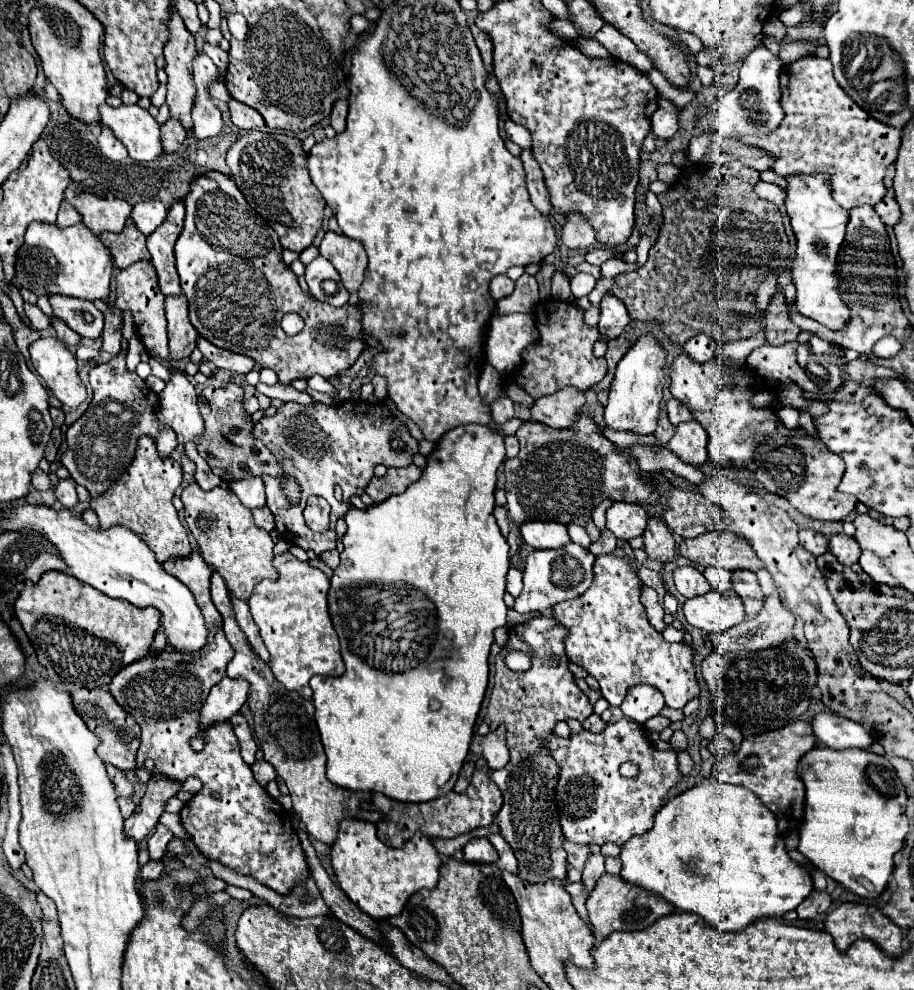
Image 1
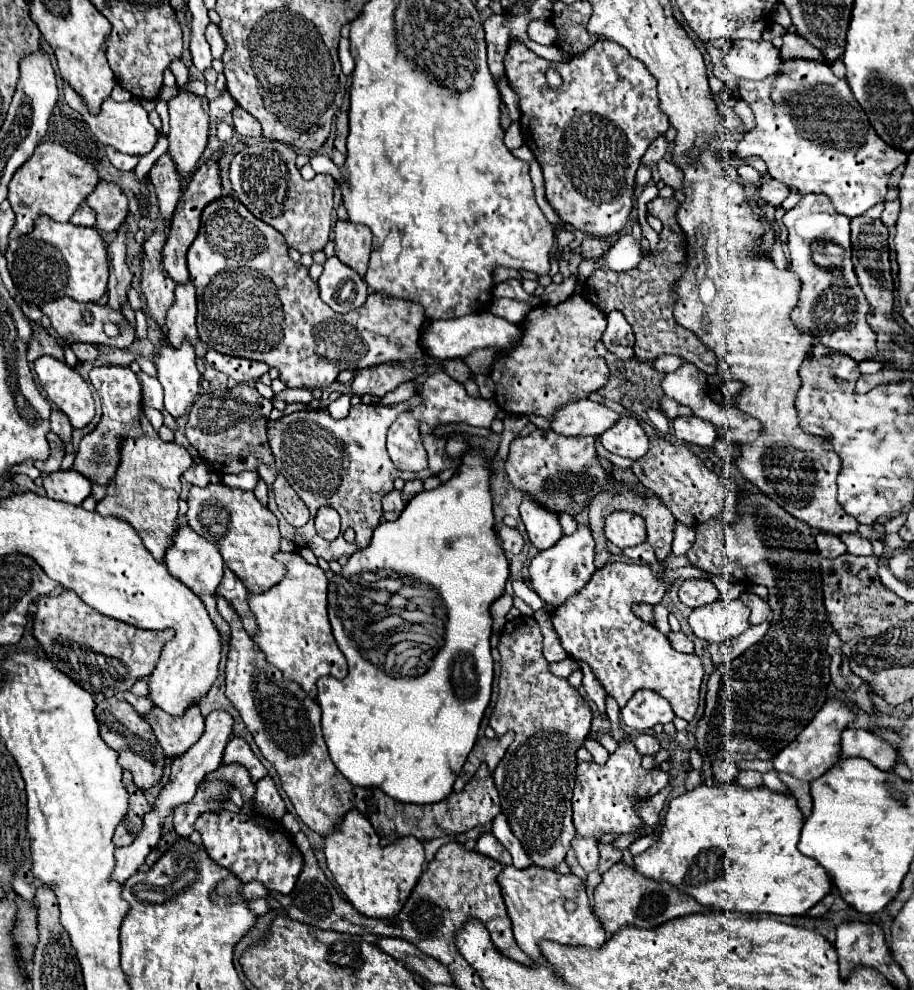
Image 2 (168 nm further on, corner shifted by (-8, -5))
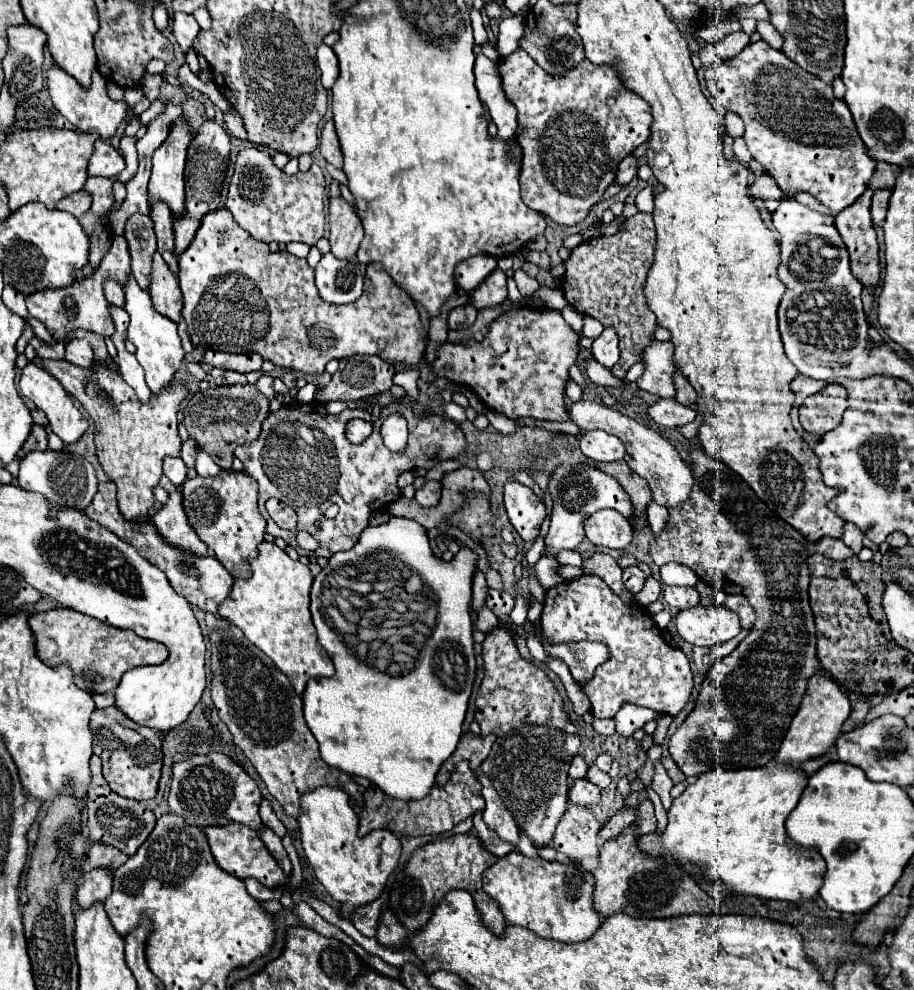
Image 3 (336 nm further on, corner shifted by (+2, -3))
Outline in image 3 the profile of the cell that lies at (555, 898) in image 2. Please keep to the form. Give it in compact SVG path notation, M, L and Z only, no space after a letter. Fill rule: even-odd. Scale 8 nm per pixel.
M508 853L500 857L484 873L484 891L498 901L506 925L520 925L540 937L580 943L588 941L600 927L600 915L592 907L594 877L578 863L556 863L544 859L528 859L522 853ZM576 885L576 887L572 887Z

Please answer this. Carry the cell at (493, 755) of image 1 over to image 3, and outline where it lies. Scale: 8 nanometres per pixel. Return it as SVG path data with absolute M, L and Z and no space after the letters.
M468 731L468 733L462 735L456 753L462 755L464 759L468 759L470 761L470 767L476 771L480 767L480 763L488 757L488 753L492 749L492 743L494 743L494 735L476 737L474 733Z

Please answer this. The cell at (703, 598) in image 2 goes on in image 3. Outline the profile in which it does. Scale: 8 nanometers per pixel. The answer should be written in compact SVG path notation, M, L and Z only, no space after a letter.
M664 587L664 599L668 605L680 609L688 609L688 607L696 607L700 603L700 595L694 587Z

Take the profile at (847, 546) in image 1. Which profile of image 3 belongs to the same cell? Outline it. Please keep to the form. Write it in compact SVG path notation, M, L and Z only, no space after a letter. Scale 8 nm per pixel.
M846 523L844 525L844 535L842 535L842 541L844 541L844 545L846 547L850 547L852 549L852 553L854 555L858 555L860 551L862 551L862 531L856 527L856 525L850 525L850 523Z

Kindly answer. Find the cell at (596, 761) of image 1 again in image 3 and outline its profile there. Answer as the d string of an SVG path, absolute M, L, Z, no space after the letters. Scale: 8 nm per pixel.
M586 777L576 779L568 791L568 799L572 805L600 805L602 803L602 789L598 785L594 785L592 781L588 781Z

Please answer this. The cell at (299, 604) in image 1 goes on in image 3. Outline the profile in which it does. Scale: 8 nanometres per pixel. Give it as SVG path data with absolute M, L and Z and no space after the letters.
M262 543L260 555L250 559L252 577L248 581L234 579L230 597L218 607L222 617L238 625L250 643L266 653L274 665L290 679L298 695L304 693L308 679L332 677L334 665L324 647L318 643L316 629L310 617L310 569L288 557L288 553L274 543Z

